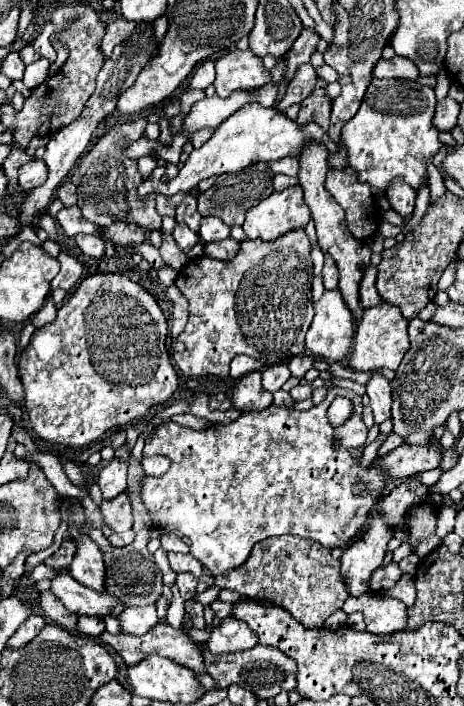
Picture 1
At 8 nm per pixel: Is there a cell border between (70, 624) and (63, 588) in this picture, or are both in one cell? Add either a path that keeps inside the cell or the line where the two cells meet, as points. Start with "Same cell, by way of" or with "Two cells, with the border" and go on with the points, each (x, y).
Two cells, with the border (51, 590), (58, 598), (60, 598), (60, 600), (64, 603), (64, 606), (68, 608), (68, 610), (71, 610), (74, 614), (78, 615)

